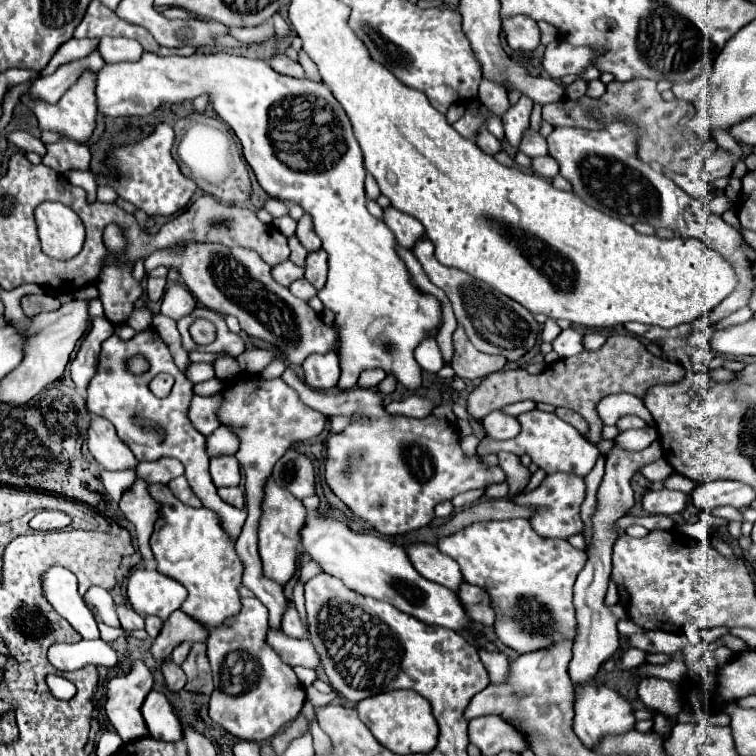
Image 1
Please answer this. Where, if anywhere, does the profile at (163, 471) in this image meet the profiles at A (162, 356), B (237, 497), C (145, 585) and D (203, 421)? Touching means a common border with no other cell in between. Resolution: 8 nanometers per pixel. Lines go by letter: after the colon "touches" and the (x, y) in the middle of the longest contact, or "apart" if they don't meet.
A: touches (166, 456)
B: apart
C: apart
D: apart

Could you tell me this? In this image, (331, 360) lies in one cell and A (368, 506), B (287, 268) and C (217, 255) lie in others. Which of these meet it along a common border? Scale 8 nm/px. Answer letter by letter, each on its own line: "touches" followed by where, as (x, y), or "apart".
A: touches (311, 386)
B: apart
C: touches (318, 353)

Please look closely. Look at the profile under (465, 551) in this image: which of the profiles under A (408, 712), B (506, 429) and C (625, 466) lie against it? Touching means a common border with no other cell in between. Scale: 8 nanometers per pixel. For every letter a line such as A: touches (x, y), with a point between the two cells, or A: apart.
A: apart
B: apart
C: touches (573, 595)

